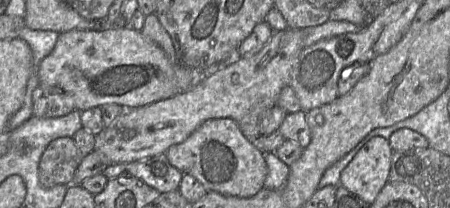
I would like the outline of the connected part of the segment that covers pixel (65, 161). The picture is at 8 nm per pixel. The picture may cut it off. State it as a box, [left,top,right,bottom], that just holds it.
[39,137,82,188]

